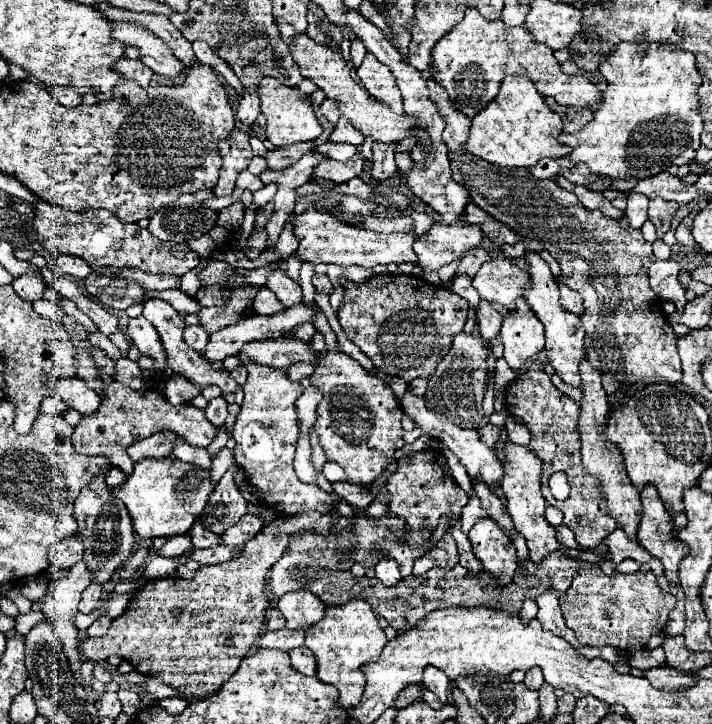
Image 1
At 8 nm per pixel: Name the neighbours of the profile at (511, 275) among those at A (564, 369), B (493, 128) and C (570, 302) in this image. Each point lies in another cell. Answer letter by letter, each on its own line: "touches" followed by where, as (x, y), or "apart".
A: touches (530, 285)
B: apart
C: apart

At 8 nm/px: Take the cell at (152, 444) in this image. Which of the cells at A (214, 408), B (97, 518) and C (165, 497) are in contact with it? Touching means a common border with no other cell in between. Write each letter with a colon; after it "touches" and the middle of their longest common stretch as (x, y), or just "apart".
A: apart
B: apart
C: touches (151, 457)

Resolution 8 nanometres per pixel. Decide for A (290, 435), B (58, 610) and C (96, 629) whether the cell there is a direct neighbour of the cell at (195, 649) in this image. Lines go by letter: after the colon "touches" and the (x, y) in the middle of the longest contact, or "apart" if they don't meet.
A: touches (307, 511)
B: touches (78, 649)
C: touches (103, 634)

